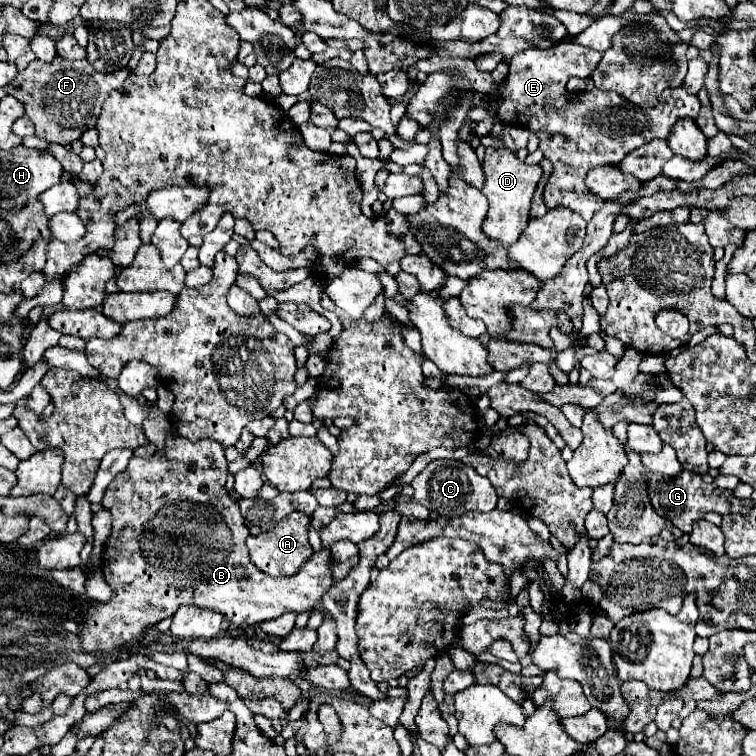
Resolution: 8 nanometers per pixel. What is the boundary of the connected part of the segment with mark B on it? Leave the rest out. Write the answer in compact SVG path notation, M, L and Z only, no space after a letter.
M170 436L166 446L156 450L150 460L134 456L128 468L116 474L116 478L108 484L102 506L112 514L112 534L104 546L102 572L112 588L112 598L84 608L80 630L84 652L112 652L114 648L136 640L148 626L158 624L166 616L174 616L176 608L182 604L214 608L236 626L252 626L278 618L286 612L308 612L322 600L330 586L334 586L330 550L326 548L314 552L298 576L270 578L250 564L246 552L246 538L250 530L244 524L238 504L230 500L224 488L226 466L224 446L216 440L190 442L182 436Z

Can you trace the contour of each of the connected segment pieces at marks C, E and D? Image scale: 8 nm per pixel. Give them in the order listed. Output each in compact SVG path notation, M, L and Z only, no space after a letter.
M432 460L414 480L412 480L414 496L412 500L426 506L430 512L438 512L440 516L462 516L466 512L490 512L496 508L496 492L490 480L476 474L474 468L458 462L458 460Z
M570 40L562 42L542 50L539 48L528 48L526 52L520 52L518 56L512 56L510 60L510 74L504 82L504 88L500 92L500 106L498 106L498 116L506 120L508 124L518 124L528 128L530 132L536 132L540 138L540 150L544 158L552 162L552 176L546 182L544 188L544 204L546 208L568 208L578 212L586 222L594 216L598 208L602 208L604 200L590 196L588 188L584 186L584 176L588 170L596 166L616 166L628 152L634 148L648 144L654 138L666 138L678 122L678 118L696 118L700 110L700 102L696 96L688 94L682 86L680 88L668 88L658 96L658 104L654 108L638 108L636 104L630 104L626 98L618 96L616 92L604 92L598 88L584 90L580 94L569 93L566 84L572 76L588 76L594 72L598 62L602 60L600 52L594 52L592 48L584 48L580 44L574 44Z
M486 150L486 156L482 160L482 170L484 170L484 184L482 184L482 192L490 202L486 220L482 222L482 232L492 238L498 240L502 246L510 246L518 240L518 236L522 234L522 228L526 228L528 224L528 216L530 216L530 200L532 194L536 190L536 184L542 176L542 168L540 166L528 166L522 160L518 160L518 156L510 150Z

